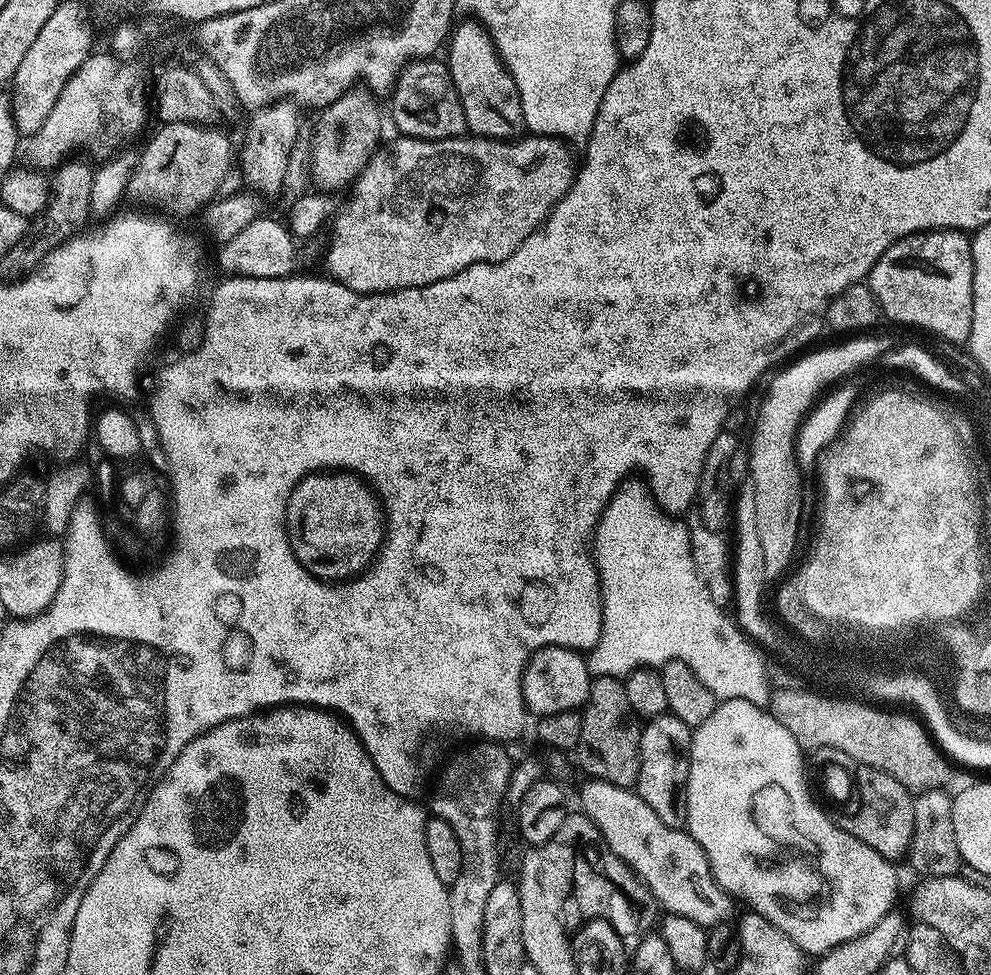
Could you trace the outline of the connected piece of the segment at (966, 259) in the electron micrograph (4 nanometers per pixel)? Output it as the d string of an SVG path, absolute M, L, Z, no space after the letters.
M955 228L911 232L896 240L878 258L866 281L872 295L882 300L892 315L902 314L908 300L972 300L973 282L972 241Z

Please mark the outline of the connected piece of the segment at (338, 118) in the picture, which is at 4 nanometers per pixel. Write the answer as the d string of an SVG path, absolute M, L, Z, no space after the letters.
M360 90L345 92L317 115L320 117L310 139L310 180L315 187L317 184L321 193L347 189L381 147L380 112L372 105L371 99L371 95Z

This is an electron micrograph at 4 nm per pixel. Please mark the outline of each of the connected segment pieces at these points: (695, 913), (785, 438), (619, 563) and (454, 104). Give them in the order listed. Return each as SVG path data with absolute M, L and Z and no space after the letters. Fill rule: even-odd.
M595 778L587 782L589 784L580 792L583 815L598 826L610 851L643 880L657 905L665 908L665 913L690 918L690 922L698 922L705 930L733 919L733 897L712 877L712 867L702 846L698 846L687 830L666 826L666 822L662 822L662 818L658 818L658 814L654 814L633 789L619 788Z
M848 344L848 348L839 348L836 351L822 352L818 356L807 356L806 354L801 355L800 361L797 364L789 363L788 369L785 372L780 372L772 380L772 385L768 388L768 397L764 400L764 405L760 408L760 413L755 413L754 426L756 422L756 433L752 436L752 477L750 477L750 483L752 488L760 488L760 540L764 540L764 560L770 560L769 569L772 572L775 571L786 571L790 568L791 556L796 552L796 539L800 536L800 511L802 511L802 505L796 501L796 472L792 472L792 428L796 428L796 420L799 420L801 413L805 412L805 405L808 404L808 400L811 400L813 393L816 392L817 388L820 388L824 381L832 380L832 377L840 376L845 369L852 368L856 364L856 360L864 360L864 356L872 356L872 352L876 352L876 348L880 348L880 344Z
M625 479L616 488L613 495L609 497L608 504L603 508L599 520L595 525L594 559L596 561L596 570L600 573L600 606L604 609L604 621L602 622L600 637L586 656L588 671L596 676L623 678L629 672L634 672L638 668L662 666L667 660L681 660L682 662L686 662L686 666L690 666L690 670L694 670L694 674L698 674L698 678L702 678L702 686L706 686L706 690L710 690L720 700L742 698L751 704L755 704L758 700L764 700L765 682L763 680L763 673L758 667L757 654L753 652L753 642L741 631L737 621L731 615L729 617L724 616L728 615L725 609L718 607L714 602L714 598L710 598L710 594L706 590L706 586L694 566L688 524L685 521L680 521L683 519L677 518L673 513L665 511L653 495L651 487L643 479L640 480Z
M425 58L413 60L396 80L396 86L390 93L392 99L392 120L396 123L396 132L405 136L413 136L419 140L455 140L457 136L465 135L468 132L466 114L462 110L462 102L456 93L454 82L448 73L447 63L436 58Z

